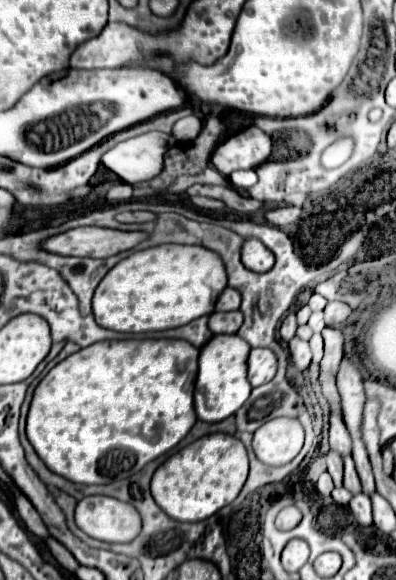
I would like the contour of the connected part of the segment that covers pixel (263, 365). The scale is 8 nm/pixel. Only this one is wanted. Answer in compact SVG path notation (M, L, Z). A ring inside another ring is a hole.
M252 348L248 358L248 380L252 386L266 384L276 374L276 356L268 348Z

